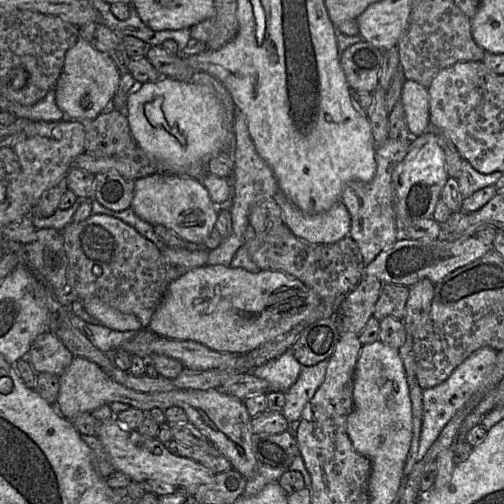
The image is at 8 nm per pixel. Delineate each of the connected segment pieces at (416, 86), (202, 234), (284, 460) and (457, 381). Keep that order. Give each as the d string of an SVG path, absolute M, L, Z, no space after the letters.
M406 79L400 96L404 107L409 131L412 136L419 136L429 128L429 93L422 84Z
M154 174L137 179L131 208L144 221L162 225L196 244L203 244L215 229L219 210L201 179L175 174Z
M288 431L255 434L253 442L259 462L271 467L289 470L294 459L300 454L297 439Z
M482 347L471 353L442 383L423 390L423 422L417 461L420 461L436 441L446 424L479 389L485 377L497 360L497 353L491 347Z

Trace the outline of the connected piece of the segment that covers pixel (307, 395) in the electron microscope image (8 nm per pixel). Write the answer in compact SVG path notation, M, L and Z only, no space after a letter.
M325 359L313 366L303 366L296 382L286 391L285 405L281 413L289 423L302 419L305 406L324 381L328 363L328 359Z

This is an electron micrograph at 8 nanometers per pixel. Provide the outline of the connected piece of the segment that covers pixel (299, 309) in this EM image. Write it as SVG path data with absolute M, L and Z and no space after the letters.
M204 265L170 282L147 328L173 340L192 340L221 352L246 353L285 335L305 321L322 299L297 277L282 271L249 272Z

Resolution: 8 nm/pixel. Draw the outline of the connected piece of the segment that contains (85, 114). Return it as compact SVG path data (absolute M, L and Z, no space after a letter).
M78 38L66 53L64 66L55 87L56 104L68 120L94 120L110 107L121 75L114 61L106 53L96 50L87 40Z

